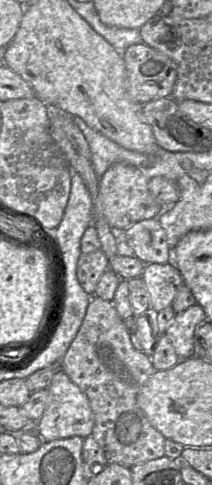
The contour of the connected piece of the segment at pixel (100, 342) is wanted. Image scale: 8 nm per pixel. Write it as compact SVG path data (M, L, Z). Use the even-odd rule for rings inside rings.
M92 296L76 337L61 359L61 368L87 396L94 416L91 436L99 444L108 463L131 468L134 465L165 456L165 437L155 429L137 404L137 395L155 371L150 356L133 346L124 319L118 315L112 301Z

